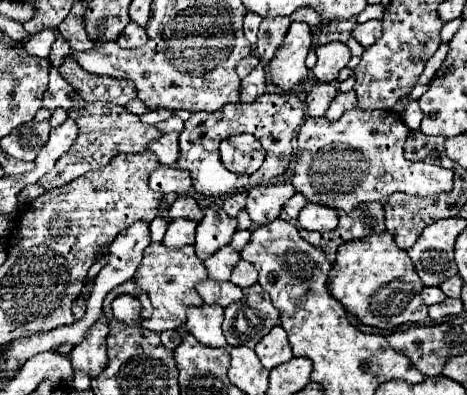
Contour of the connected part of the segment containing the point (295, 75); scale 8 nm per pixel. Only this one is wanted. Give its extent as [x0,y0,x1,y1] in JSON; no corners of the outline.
[268,21,312,89]

